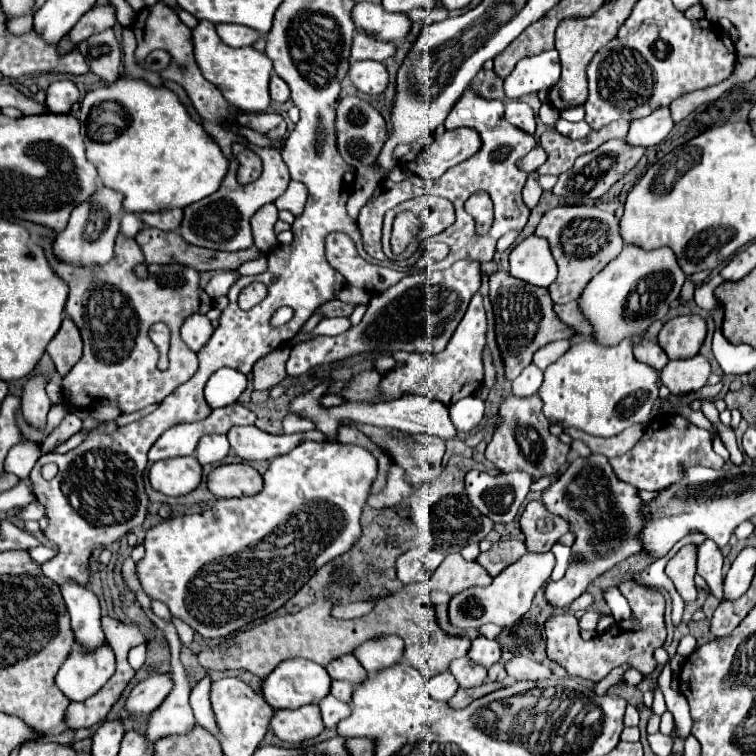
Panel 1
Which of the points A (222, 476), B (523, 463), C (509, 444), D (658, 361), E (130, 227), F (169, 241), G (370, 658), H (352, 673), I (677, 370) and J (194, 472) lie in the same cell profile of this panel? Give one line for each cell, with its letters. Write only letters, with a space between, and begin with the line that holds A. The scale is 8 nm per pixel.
A
B C
D
E
F
G
H
I
J

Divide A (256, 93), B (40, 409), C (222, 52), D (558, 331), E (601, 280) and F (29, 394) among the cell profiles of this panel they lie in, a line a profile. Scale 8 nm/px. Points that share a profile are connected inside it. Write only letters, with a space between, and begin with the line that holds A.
A C
B F
D
E

